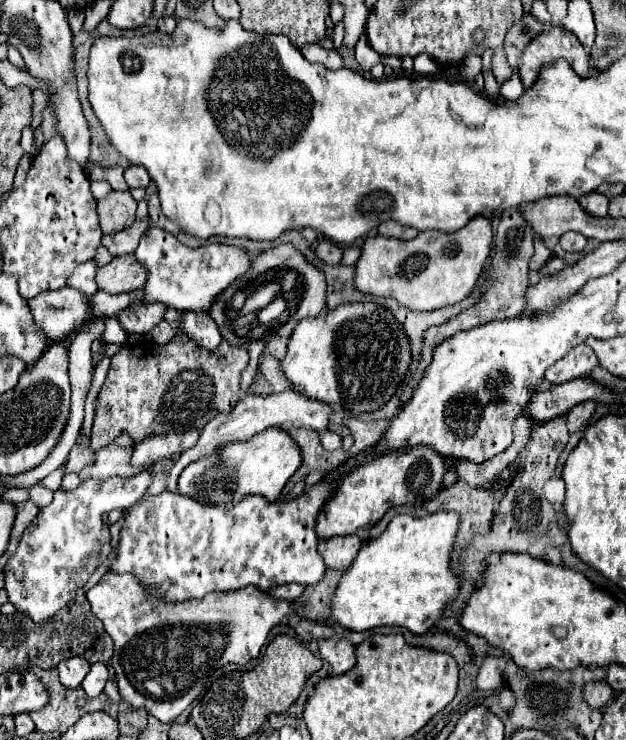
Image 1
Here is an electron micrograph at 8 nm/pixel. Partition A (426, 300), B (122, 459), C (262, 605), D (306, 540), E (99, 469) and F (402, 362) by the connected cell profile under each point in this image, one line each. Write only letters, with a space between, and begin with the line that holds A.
A
B E
C
D
F

